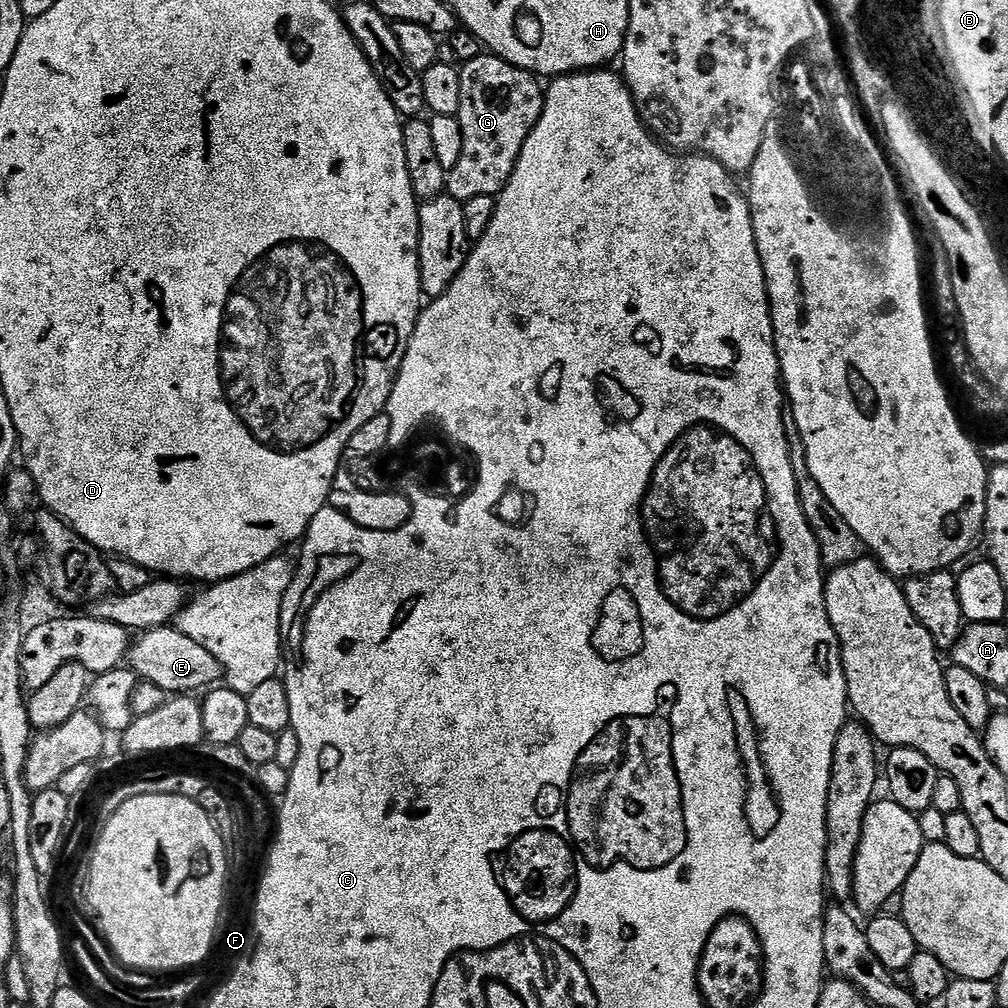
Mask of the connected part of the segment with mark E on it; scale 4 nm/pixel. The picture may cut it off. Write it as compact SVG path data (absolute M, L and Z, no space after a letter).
M175 626L149 628L137 636L140 637L131 641L126 660L140 680L154 682L154 686L162 686L169 694L196 694L199 688L208 690L224 680L224 668L218 658Z

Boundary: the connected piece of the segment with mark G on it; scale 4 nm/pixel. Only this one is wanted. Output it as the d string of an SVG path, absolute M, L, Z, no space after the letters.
M491 54L463 61L460 77L462 158L458 158L458 166L447 169L446 192L461 202L483 196L497 197L510 182L522 146L540 121L545 89L533 73Z

